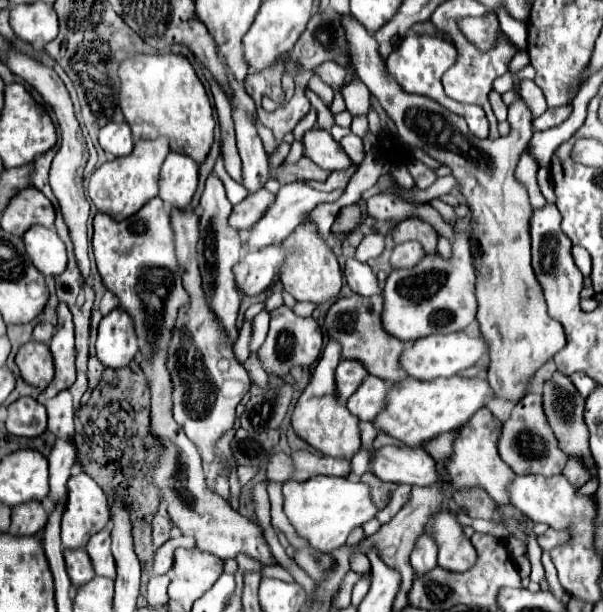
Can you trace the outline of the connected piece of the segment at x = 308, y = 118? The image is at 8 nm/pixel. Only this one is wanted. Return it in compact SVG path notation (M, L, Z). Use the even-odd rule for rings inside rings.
M311 109L299 123L297 123L297 127L293 129L293 135L295 135L295 139L303 139L303 135L309 131L309 129L313 129L313 125L317 123L317 111L315 109Z

